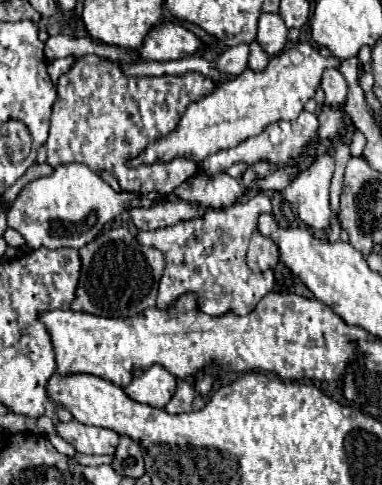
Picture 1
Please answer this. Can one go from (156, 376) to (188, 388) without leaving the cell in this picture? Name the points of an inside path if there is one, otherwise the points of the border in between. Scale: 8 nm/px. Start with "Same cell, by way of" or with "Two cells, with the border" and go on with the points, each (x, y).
Two cells, with the border (164, 408), (170, 402), (172, 395), (175, 393), (177, 387), (177, 380)

